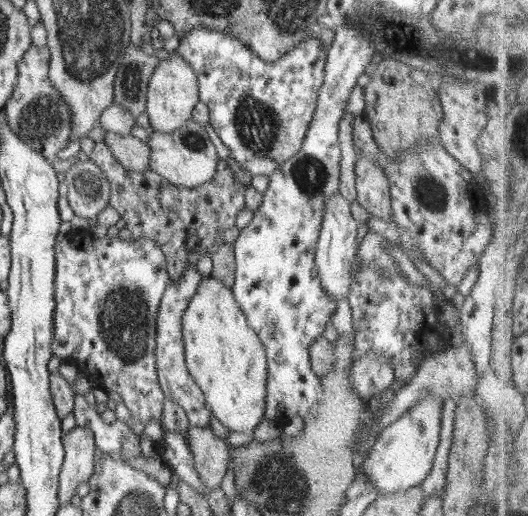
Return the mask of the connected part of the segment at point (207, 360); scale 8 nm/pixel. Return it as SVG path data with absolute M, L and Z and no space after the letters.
M211 274L201 279L197 292L183 311L182 335L187 370L202 390L212 414L230 431L253 432L263 419L265 410L268 375L265 349L258 334L247 322L245 313L235 302L232 290Z

